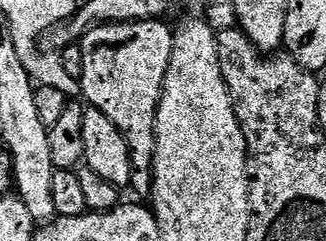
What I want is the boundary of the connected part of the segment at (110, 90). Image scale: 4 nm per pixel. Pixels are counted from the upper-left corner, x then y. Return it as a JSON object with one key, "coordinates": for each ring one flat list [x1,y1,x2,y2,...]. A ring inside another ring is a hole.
{"coordinates":[[162,19,153,21,115,21,108,25,96,25,82,36,80,42,84,55,84,71,80,78,80,93,87,106,104,111,112,123,124,135,130,148,130,158,134,164,133,188,149,194,152,189,152,170,154,167,154,124,158,114,158,104,162,98,164,79,168,63,172,59,174,29,166,26]]}

